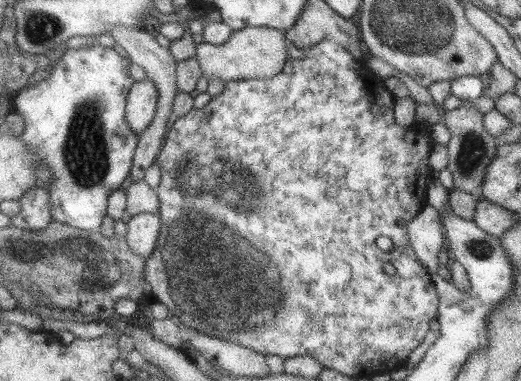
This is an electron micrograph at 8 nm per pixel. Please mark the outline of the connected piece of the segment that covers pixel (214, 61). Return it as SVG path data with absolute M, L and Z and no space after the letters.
M243 28L231 32L220 44L202 42L196 45L194 59L198 63L200 75L206 80L229 81L267 79L283 70L289 58L284 43L284 31L271 28Z

